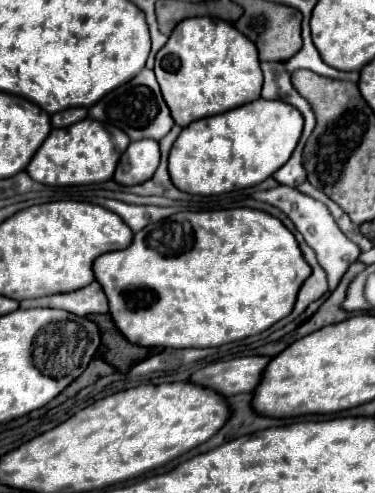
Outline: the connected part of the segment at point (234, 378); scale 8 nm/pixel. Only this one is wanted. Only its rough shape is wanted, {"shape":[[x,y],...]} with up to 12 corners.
{"shape":[[269,356],[215,362],[191,382],[223,396],[253,392]]}

